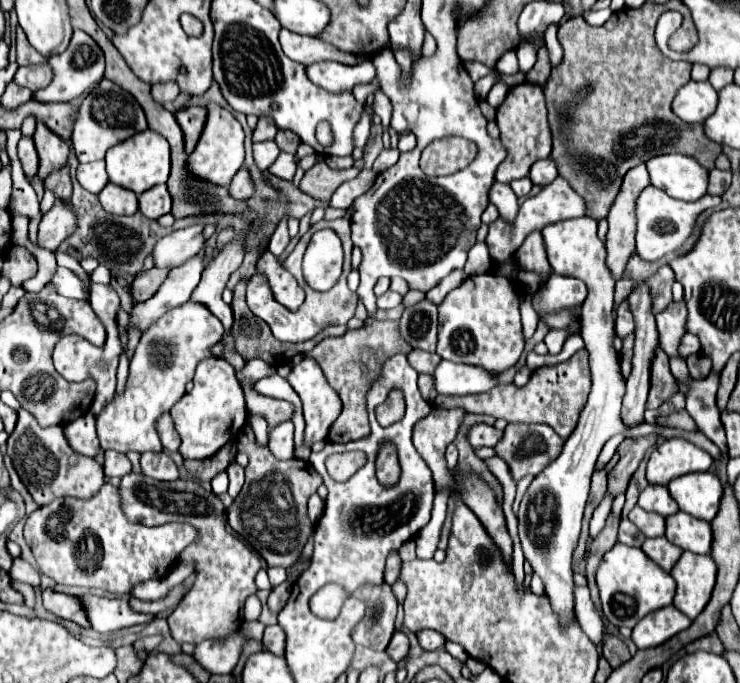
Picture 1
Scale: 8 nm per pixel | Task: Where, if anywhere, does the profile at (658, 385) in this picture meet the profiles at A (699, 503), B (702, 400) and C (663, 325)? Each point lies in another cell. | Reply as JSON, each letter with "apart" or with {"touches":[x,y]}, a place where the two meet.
{"A":"apart","B":{"touches":[671,371]},"C":{"touches":[663,350]}}

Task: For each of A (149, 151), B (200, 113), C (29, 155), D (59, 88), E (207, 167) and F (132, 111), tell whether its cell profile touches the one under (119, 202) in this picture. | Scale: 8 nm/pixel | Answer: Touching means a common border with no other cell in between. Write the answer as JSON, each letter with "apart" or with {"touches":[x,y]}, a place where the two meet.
{"A":{"touches":[123,187]},"B":"apart","C":"apart","D":"apart","E":"apart","F":"apart"}

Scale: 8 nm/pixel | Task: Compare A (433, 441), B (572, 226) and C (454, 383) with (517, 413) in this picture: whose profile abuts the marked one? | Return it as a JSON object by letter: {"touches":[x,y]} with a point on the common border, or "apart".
{"A":{"touches":[449,408]},"B":{"touches":[588,394]},"C":{"touches":[467,393]}}

